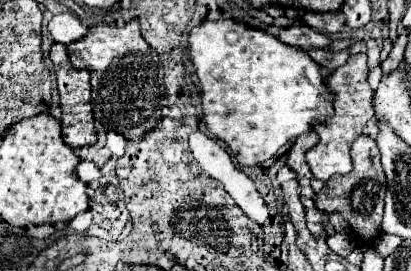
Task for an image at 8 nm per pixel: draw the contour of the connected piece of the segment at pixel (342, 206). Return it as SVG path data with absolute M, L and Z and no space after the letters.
M361 135L353 141L351 147L353 157L353 171L349 175L333 175L325 187L315 195L315 207L325 213L341 213L347 223L351 225L353 233L359 235L359 241L373 241L381 233L381 219L383 219L383 197L387 189L385 173L381 167L381 155L375 139L369 135Z

